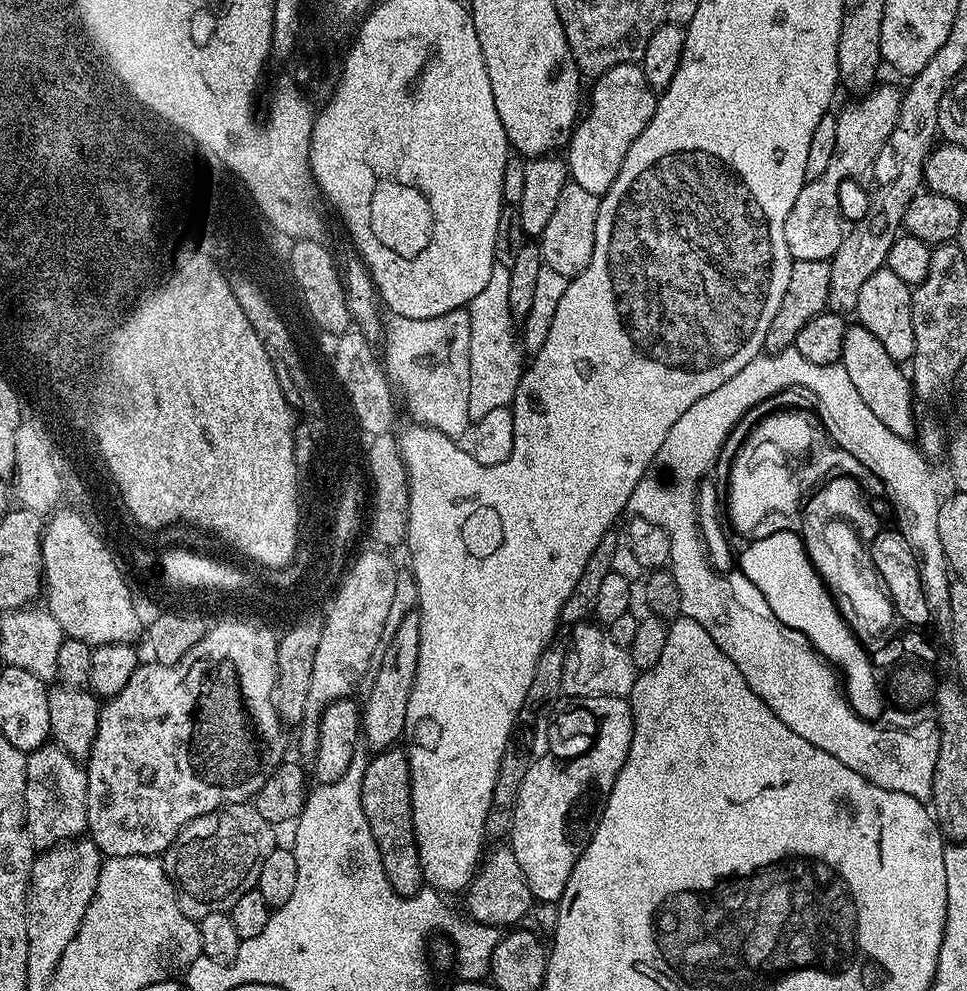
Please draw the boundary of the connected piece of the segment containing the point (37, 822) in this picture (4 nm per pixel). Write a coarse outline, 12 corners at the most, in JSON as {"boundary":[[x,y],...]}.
{"boundary":[[55,742],[27,753],[24,822],[45,850],[88,831],[88,773]]}

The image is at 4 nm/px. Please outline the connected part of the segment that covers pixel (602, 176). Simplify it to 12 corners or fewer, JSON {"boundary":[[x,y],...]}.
{"boundary":[[639,63],[595,77],[566,145],[571,183],[601,197],[656,112]]}

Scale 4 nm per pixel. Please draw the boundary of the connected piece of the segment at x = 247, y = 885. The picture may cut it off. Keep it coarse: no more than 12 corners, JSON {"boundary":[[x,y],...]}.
{"boundary":[[251,803],[194,818],[163,857],[182,914],[231,913],[277,829]]}

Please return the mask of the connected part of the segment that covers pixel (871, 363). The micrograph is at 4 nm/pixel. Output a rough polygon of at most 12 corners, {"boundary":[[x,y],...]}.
{"boundary":[[858,322],[842,363],[862,402],[898,438],[917,435],[909,373]]}

